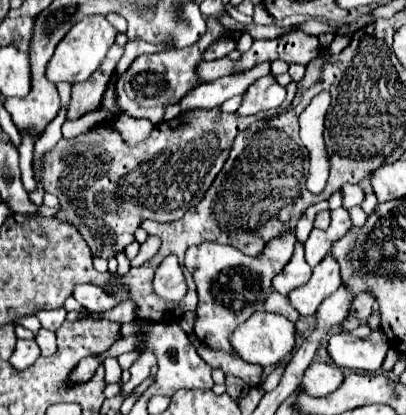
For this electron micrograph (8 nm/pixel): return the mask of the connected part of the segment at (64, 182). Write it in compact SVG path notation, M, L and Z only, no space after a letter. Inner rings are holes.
M296 82L288 84L288 96L284 104L276 110L260 112L256 116L238 116L238 114L222 114L218 108L212 110L194 110L188 114L180 114L172 122L162 122L152 130L152 136L134 146L128 148L118 132L112 126L96 126L94 130L88 130L86 134L74 138L74 140L60 140L54 150L46 154L46 170L44 170L44 190L58 196L62 204L62 212L56 214L60 220L72 222L82 236L86 236L86 242L94 250L94 254L102 258L112 258L116 252L124 250L132 240L136 228L144 220L156 220L156 222L174 222L180 220L190 208L194 208L214 182L216 174L222 170L228 152L232 148L234 138L238 132L246 130L252 122L270 118L274 114L284 112L296 94Z

